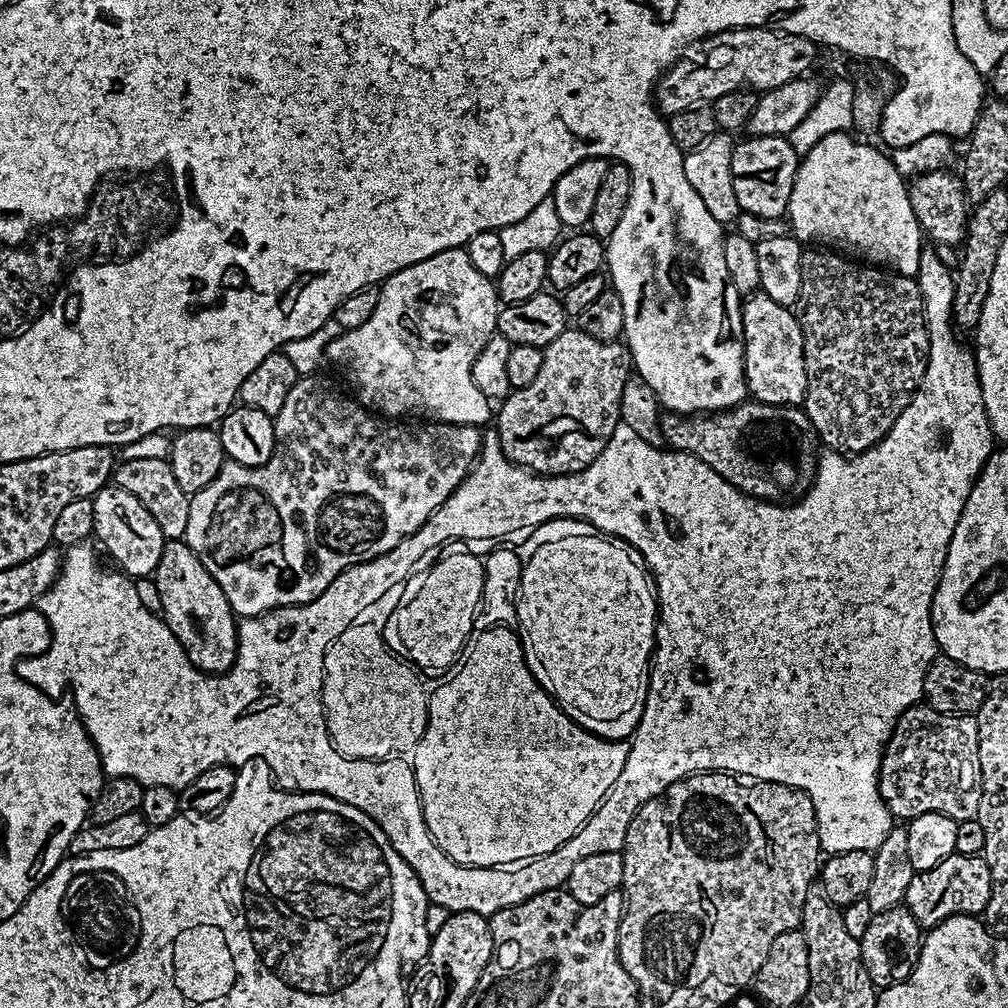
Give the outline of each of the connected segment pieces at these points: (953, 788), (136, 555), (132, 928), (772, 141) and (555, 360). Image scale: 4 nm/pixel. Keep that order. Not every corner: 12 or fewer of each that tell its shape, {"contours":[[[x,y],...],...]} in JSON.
{"contours":[[[975,715],[898,718],[880,793],[900,822],[980,805]],[[106,486],[94,536],[125,576],[151,577],[166,543],[150,510]],[[78,874],[60,912],[89,968],[136,948],[140,915],[122,878]],[[782,136],[732,150],[734,198],[760,220],[785,215],[798,153]],[[578,327],[511,389],[511,464],[568,476],[606,450],[632,357]]]}

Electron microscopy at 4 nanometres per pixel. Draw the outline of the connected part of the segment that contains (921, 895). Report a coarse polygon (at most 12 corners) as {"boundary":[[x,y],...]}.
{"boundary":[[955,851],[913,875],[903,907],[927,930],[990,902],[983,855]]}

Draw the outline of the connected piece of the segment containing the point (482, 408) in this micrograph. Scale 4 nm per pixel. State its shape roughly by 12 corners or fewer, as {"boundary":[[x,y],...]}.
{"boundary":[[464,248],[379,285],[327,359],[381,418],[484,426],[495,283]]}

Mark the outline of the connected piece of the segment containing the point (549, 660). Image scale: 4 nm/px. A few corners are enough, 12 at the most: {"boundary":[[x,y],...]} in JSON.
{"boundary":[[603,535],[533,547],[516,624],[587,728],[635,730],[658,600]]}

